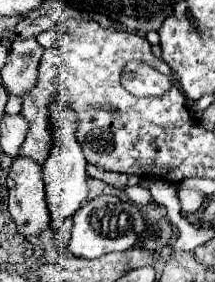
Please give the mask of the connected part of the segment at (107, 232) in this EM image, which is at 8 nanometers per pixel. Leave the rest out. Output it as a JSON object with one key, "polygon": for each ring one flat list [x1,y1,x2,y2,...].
{"polygon":[[120,195,94,197,92,201,84,203,74,213,72,221,74,221,74,225,72,225,72,237,70,237,70,253,76,257,86,257,86,259,102,257,112,251,132,249,140,241,140,237,146,229,146,219,140,211,140,205,136,205,128,199,122,201]]}

